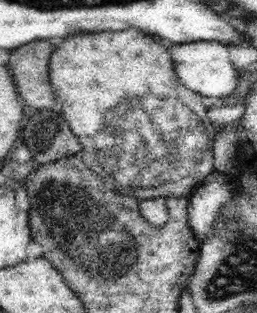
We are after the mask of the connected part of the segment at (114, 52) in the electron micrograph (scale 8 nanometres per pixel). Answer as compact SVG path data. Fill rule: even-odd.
M136 27L119 30L117 32L89 32L89 34L71 34L67 38L59 40L53 54L49 58L49 76L50 83L54 88L56 100L61 102L60 113L47 113L46 110L40 110L37 114L29 118L20 133L23 143L31 151L32 161L37 166L50 164L66 157L80 154L84 158L89 170L101 176L101 182L105 182L105 187L111 186L117 194L133 196L139 201L146 199L169 199L169 198L189 198L196 190L197 186L203 182L215 170L214 168L214 138L215 131L211 128L211 122L208 117L208 108L201 103L201 95L191 90L187 90L177 76L175 65L171 53L165 49L159 39L149 36Z

